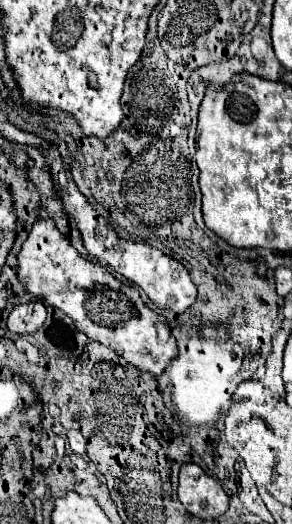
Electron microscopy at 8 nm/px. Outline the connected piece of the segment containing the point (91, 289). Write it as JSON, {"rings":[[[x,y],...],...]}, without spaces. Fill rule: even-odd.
{"rings":[[[38,219],[32,225],[32,231],[18,251],[16,275],[28,293],[64,311],[78,331],[102,345],[108,345],[122,359],[142,371],[160,375],[178,353],[168,319],[152,311],[142,301],[138,289],[120,283],[106,267],[80,257],[68,237],[58,233],[52,219]]]}

